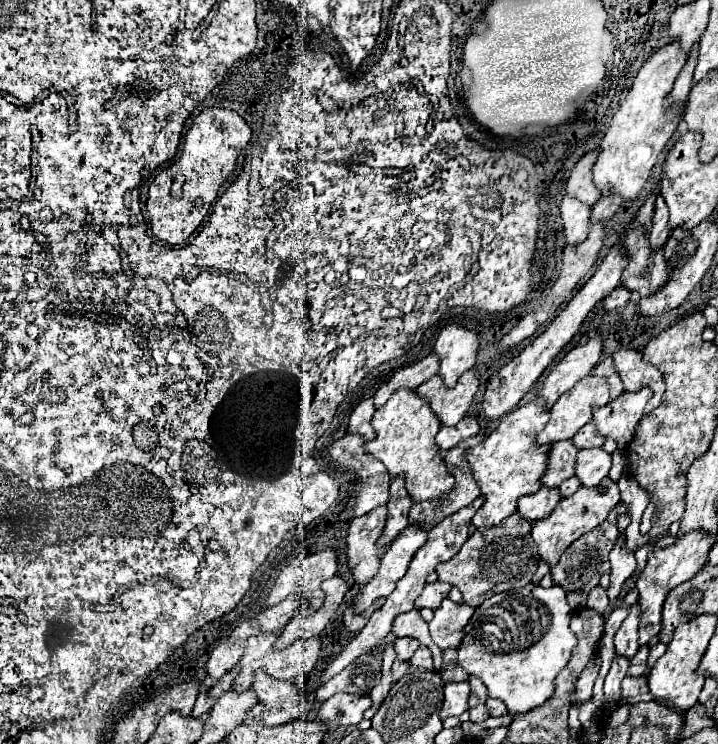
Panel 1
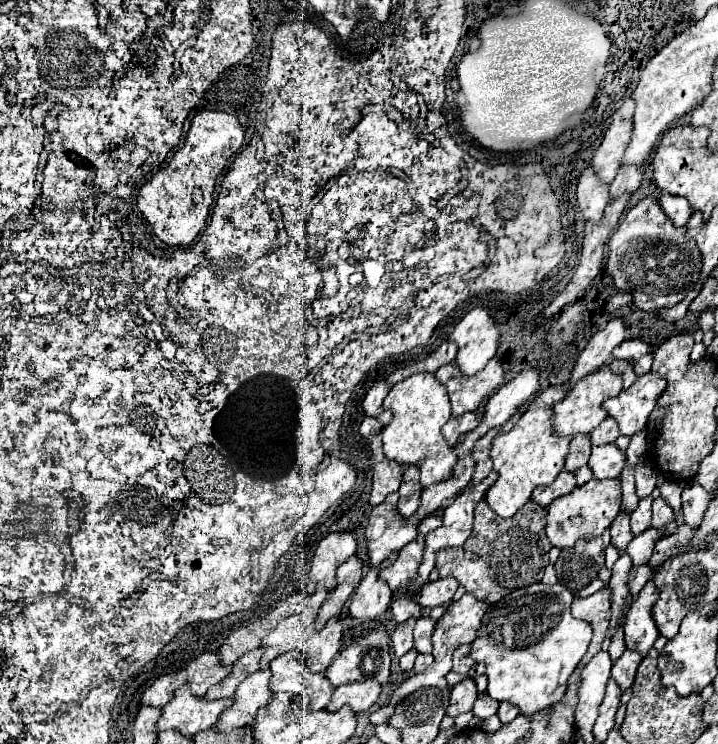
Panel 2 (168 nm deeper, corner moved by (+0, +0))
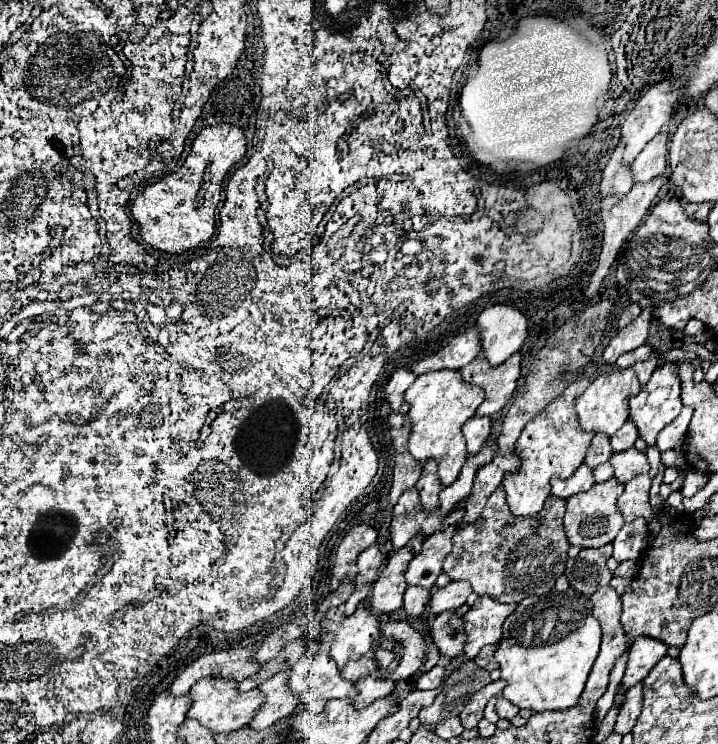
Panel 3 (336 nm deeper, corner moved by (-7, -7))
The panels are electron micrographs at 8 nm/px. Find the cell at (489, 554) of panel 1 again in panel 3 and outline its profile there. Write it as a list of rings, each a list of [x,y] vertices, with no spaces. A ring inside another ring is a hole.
[[[499,486],[489,496],[477,522],[453,536],[453,550],[443,560],[443,572],[451,580],[471,582],[475,594],[489,594],[505,604],[517,604],[527,596],[545,596],[553,590],[567,562],[569,542],[563,532],[563,514],[565,500],[551,496],[539,514],[515,518],[509,514],[503,486]]]

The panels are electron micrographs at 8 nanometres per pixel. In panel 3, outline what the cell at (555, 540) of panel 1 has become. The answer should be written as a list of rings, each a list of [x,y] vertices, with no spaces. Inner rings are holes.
[[[615,478],[595,484],[591,490],[577,494],[567,500],[567,510],[565,510],[565,534],[571,546],[581,546],[581,548],[599,548],[607,542],[613,542],[615,536],[619,534],[621,526],[625,524],[623,516],[619,514],[615,502],[619,494],[623,492],[623,484],[619,484]]]

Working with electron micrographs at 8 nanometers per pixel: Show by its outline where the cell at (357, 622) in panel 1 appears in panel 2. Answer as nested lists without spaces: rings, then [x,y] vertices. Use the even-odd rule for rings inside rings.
[[[372,567],[366,577],[360,581],[352,603],[350,603],[350,615],[358,621],[376,619],[378,615],[386,613],[390,609],[392,591],[384,579],[380,579],[380,569]]]

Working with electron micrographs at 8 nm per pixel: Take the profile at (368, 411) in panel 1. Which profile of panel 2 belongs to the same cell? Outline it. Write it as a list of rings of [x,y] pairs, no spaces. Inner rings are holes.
[[[378,381],[378,383],[368,391],[368,395],[366,395],[366,399],[364,399],[364,411],[366,411],[366,415],[380,419],[382,425],[388,425],[390,419],[392,419],[392,413],[390,413],[390,411],[384,411],[384,407],[382,407],[382,401],[384,401],[384,397],[388,395],[388,391],[390,391],[390,383]]]

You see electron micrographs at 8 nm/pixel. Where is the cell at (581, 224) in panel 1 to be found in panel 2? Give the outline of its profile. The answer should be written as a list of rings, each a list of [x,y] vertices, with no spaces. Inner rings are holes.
[[[588,167],[582,173],[576,187],[576,195],[578,195],[580,211],[586,221],[598,221],[600,215],[604,213],[604,207],[610,203],[608,185],[596,179],[596,171],[592,171],[592,167]]]

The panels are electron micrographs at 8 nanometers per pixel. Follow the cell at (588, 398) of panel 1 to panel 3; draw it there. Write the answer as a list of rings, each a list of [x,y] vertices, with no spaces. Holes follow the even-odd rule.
[[[631,368],[615,370],[615,372],[609,372],[609,374],[595,378],[589,384],[589,388],[575,400],[575,412],[579,418],[581,430],[595,432],[595,434],[607,434],[607,436],[615,434],[625,424],[625,420],[629,418],[629,414],[627,414],[629,396],[639,394],[639,390],[641,390],[639,380]]]

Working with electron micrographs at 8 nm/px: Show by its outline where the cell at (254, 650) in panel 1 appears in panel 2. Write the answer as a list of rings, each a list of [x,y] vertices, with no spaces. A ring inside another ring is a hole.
[[[294,615],[294,617],[290,617],[290,619],[280,621],[280,625],[278,625],[274,631],[270,631],[270,633],[264,637],[264,641],[262,641],[262,645],[266,647],[266,651],[264,651],[264,657],[262,657],[262,663],[260,663],[260,665],[266,669],[268,663],[270,663],[274,657],[278,657],[278,655],[282,655],[282,653],[288,653],[288,651],[300,651],[300,653],[308,653],[306,663],[308,663],[308,667],[310,667],[314,673],[326,671],[326,669],[330,667],[334,655],[340,651],[342,641],[344,641],[342,617],[332,617],[332,619],[324,625],[324,629],[320,629],[320,631],[314,629],[314,621],[316,621],[314,615],[310,615],[310,617]]]

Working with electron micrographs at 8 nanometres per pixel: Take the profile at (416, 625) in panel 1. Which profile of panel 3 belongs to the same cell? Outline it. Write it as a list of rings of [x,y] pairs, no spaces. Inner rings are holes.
[[[409,586],[403,598],[403,610],[407,616],[419,618],[423,614],[423,606],[429,602],[429,596],[431,594],[427,594],[427,590],[415,590],[415,586]]]

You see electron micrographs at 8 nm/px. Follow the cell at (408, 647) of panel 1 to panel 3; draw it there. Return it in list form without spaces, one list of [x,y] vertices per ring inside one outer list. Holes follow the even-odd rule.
[[[443,612],[435,616],[429,634],[433,638],[433,644],[439,648],[439,654],[445,658],[453,658],[459,654],[459,650],[463,650],[463,620],[455,612]]]

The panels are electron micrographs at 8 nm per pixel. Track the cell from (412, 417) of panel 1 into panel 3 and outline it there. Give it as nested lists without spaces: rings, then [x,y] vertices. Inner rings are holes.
[[[439,370],[417,376],[405,392],[405,402],[411,406],[407,414],[411,420],[411,436],[407,440],[409,454],[419,462],[429,458],[437,460],[437,476],[443,486],[449,486],[455,482],[463,462],[467,460],[461,426],[475,414],[479,402],[483,402],[483,390],[477,386],[467,386],[459,378],[457,370]]]

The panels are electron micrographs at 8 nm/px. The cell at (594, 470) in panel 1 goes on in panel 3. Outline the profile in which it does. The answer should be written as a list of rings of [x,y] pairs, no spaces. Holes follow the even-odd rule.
[[[635,448],[623,450],[623,452],[615,452],[609,458],[613,470],[615,470],[615,478],[625,484],[631,478],[635,478],[637,474],[647,474],[649,472],[649,462],[647,456],[643,452],[637,452]]]

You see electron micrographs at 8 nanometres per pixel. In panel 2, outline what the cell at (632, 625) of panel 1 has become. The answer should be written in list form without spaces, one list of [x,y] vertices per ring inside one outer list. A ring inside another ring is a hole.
[[[624,651],[624,655],[614,663],[612,667],[612,679],[618,683],[620,691],[628,691],[634,683],[634,675],[636,675],[636,669],[642,661],[642,655],[640,653],[634,653],[634,651]]]

